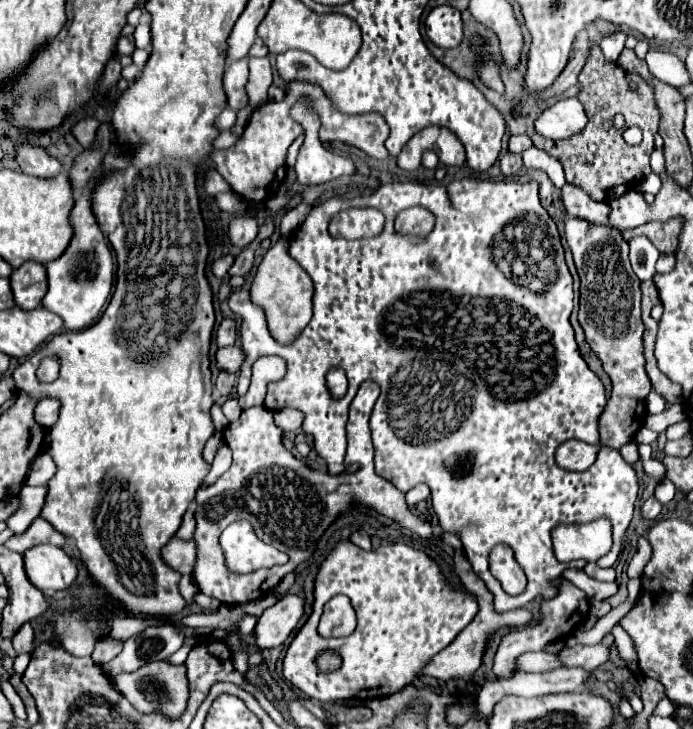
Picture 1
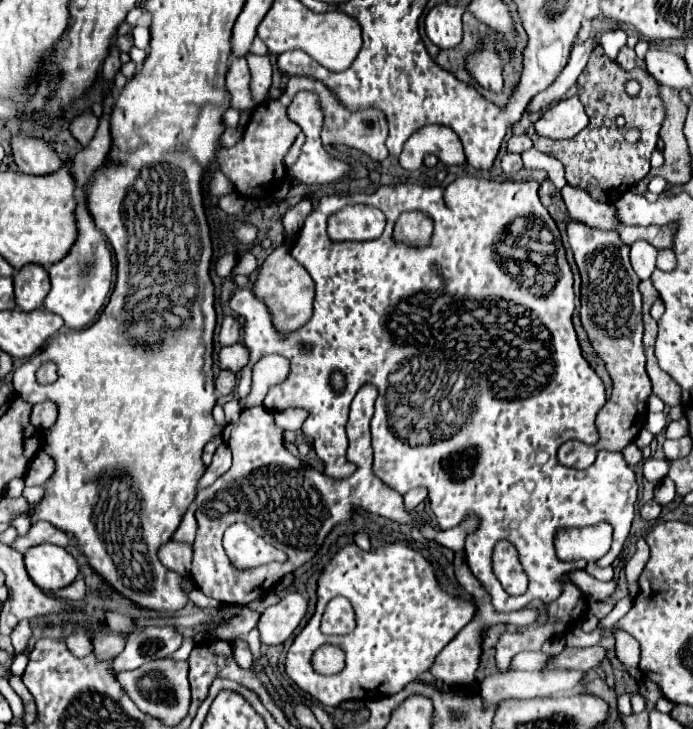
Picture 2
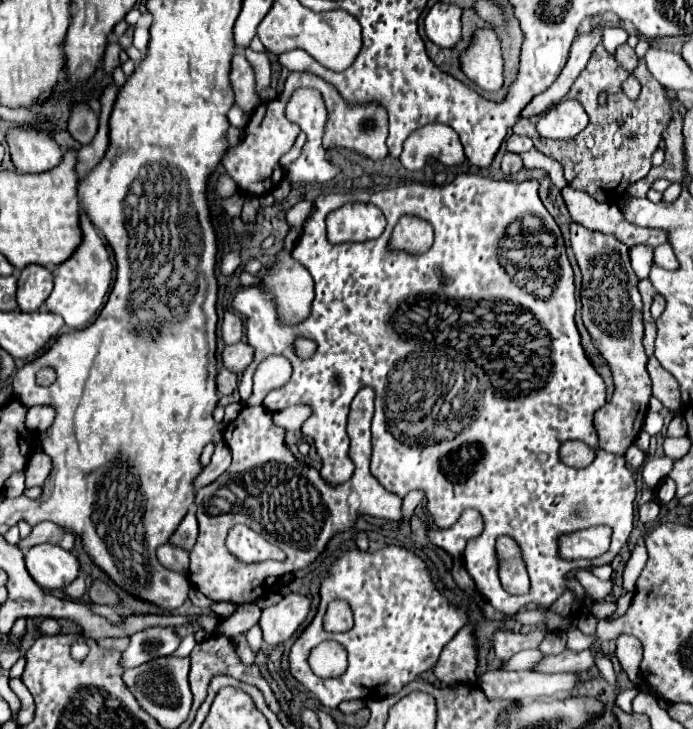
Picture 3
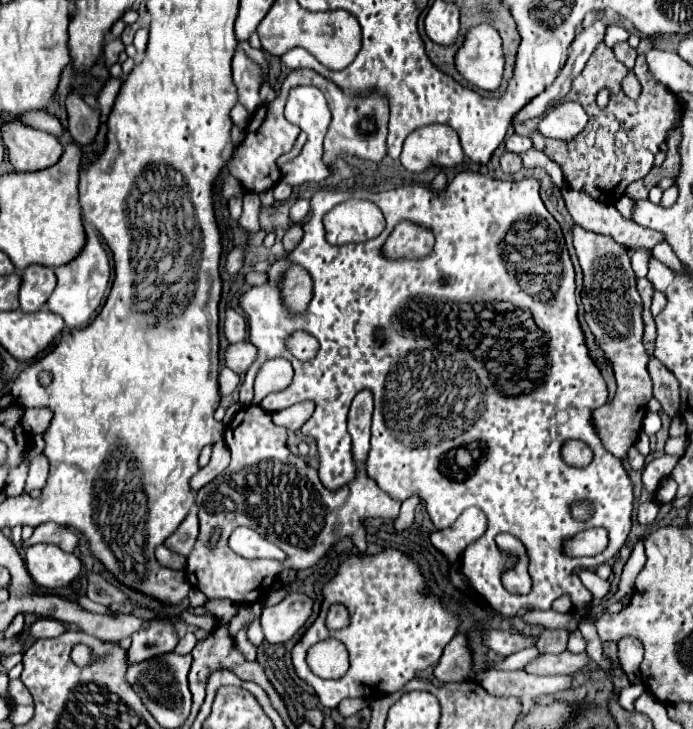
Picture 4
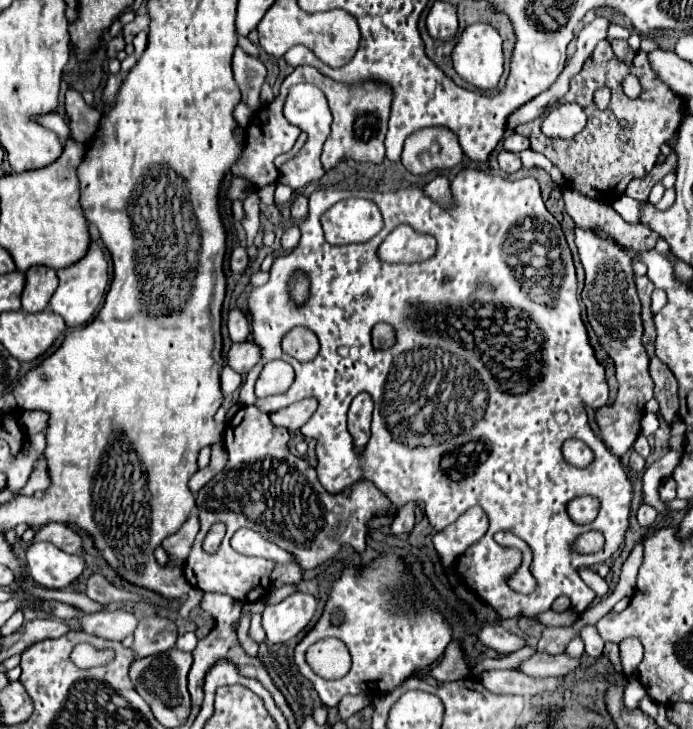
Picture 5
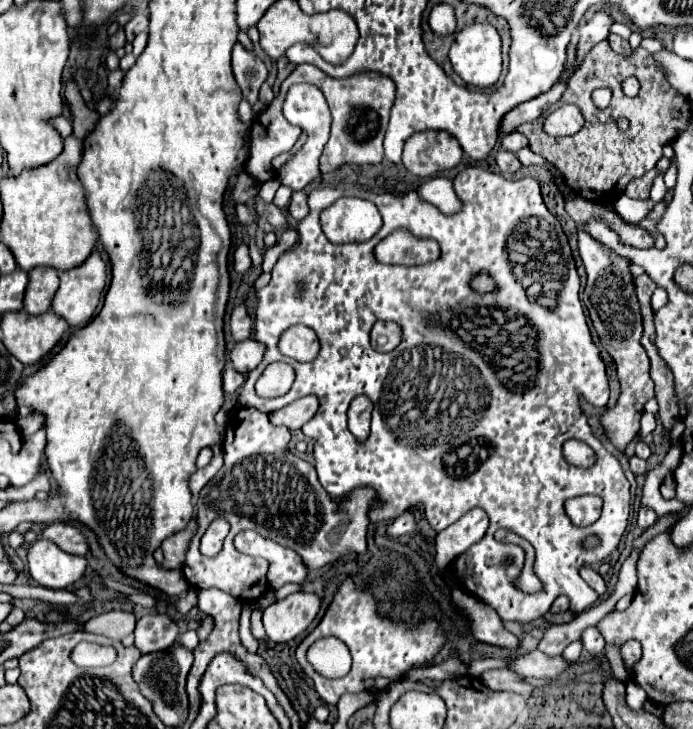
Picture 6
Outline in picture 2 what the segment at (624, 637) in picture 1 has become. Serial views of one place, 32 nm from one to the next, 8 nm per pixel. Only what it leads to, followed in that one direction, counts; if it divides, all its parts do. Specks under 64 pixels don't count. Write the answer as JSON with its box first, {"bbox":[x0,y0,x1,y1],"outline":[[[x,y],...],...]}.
{"bbox":[614,630,642,682],"outline":[[[614,630],[614,638],[616,638],[616,656],[620,658],[620,662],[624,664],[624,668],[630,672],[630,676],[640,682],[642,674],[638,670],[638,662],[640,662],[640,650],[638,650],[638,642],[626,634],[624,630]]]}

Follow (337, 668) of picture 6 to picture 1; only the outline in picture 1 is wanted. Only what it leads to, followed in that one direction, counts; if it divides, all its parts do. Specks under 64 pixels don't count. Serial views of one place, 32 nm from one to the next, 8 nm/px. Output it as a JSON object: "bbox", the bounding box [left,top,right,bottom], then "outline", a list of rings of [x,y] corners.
{"bbox":[318,652,340,672],"outline":[[[324,652],[320,658],[318,658],[318,668],[328,672],[328,670],[334,670],[340,666],[340,658],[334,654],[334,652]]]}

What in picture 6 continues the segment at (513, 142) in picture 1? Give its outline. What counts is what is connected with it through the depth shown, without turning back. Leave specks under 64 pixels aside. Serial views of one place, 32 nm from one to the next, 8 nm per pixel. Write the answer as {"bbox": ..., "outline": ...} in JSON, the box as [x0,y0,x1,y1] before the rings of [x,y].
{"bbox":[500,132,528,152],"outline":[[[510,132],[510,134],[502,136],[500,144],[502,144],[502,148],[504,148],[504,150],[518,152],[520,148],[526,148],[526,146],[528,146],[528,138],[526,138],[526,136],[522,136],[522,134],[518,134],[518,132]]]}

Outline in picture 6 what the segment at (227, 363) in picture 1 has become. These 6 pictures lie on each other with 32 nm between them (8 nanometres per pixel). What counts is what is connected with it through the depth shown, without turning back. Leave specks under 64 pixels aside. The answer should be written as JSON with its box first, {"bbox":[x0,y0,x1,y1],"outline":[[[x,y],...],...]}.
{"bbox":[230,338,264,374],"outline":[[[252,338],[244,342],[236,342],[234,348],[230,350],[230,362],[234,370],[238,370],[240,374],[248,374],[252,368],[256,368],[262,356],[264,356],[264,346]]]}

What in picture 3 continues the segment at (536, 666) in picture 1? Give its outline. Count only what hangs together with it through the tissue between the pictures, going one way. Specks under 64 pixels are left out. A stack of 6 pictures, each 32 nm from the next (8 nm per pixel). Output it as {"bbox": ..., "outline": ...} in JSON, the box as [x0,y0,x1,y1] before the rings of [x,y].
{"bbox":[504,650,544,670],"outline":[[[522,650],[522,652],[514,654],[504,668],[506,670],[530,670],[530,668],[538,666],[538,662],[542,662],[542,658],[544,658],[544,654],[540,650]]]}

